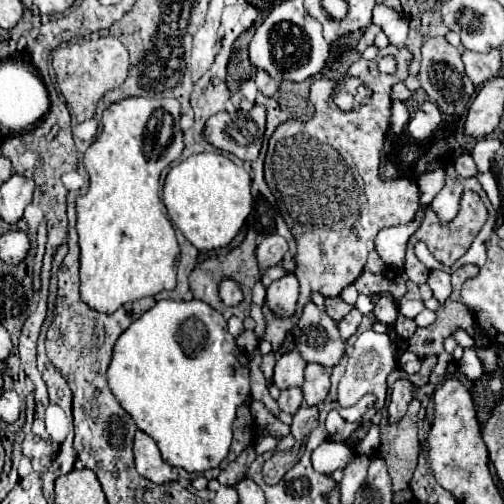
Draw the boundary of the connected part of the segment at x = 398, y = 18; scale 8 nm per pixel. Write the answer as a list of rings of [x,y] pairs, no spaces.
[[[381,3],[375,5],[373,9],[373,23],[385,31],[391,45],[395,45],[397,49],[405,45],[409,33],[409,19],[405,15],[395,15],[395,11],[391,11],[385,3]]]

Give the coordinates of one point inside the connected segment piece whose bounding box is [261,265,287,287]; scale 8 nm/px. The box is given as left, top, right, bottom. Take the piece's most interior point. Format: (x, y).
(276, 271)

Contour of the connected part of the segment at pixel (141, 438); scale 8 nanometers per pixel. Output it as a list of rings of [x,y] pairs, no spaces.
[[[143,431],[135,433],[133,453],[135,453],[137,471],[141,477],[153,483],[169,483],[173,479],[173,467],[161,459],[157,443],[147,433]]]

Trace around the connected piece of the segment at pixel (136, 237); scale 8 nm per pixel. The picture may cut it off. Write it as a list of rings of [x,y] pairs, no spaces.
[[[127,97],[111,103],[103,111],[103,131],[89,145],[83,157],[91,187],[87,195],[77,197],[77,231],[81,247],[81,299],[97,311],[111,313],[123,303],[157,295],[163,289],[175,289],[175,261],[179,243],[175,229],[167,219],[167,209],[159,197],[161,171],[183,153],[183,131],[179,127],[181,107],[173,97],[147,99]]]

